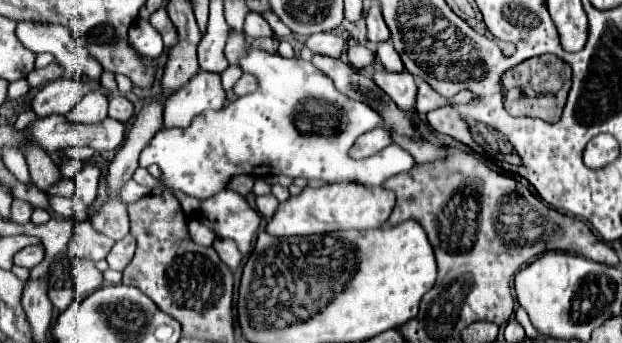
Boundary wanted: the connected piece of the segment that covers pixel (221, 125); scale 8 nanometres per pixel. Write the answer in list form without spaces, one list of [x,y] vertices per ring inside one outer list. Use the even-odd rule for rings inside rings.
[[[248,36],[244,38],[246,56],[240,58],[238,66],[244,74],[256,78],[256,92],[238,98],[218,112],[204,112],[194,120],[192,128],[162,128],[152,144],[142,150],[140,166],[158,164],[166,186],[200,200],[226,188],[228,180],[238,174],[284,174],[290,178],[318,178],[322,182],[354,180],[370,184],[368,170],[360,170],[348,152],[358,136],[380,126],[382,118],[378,112],[342,96],[312,62],[270,54],[254,46]]]

